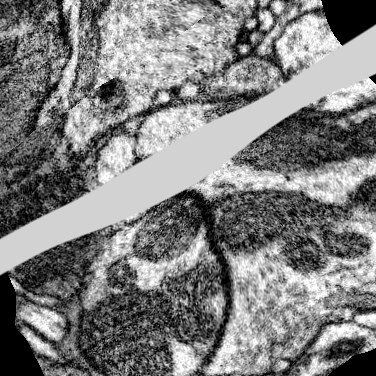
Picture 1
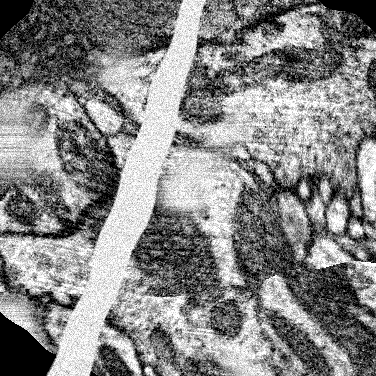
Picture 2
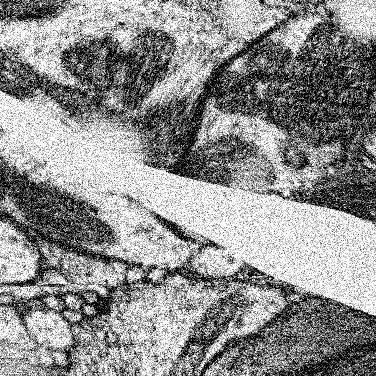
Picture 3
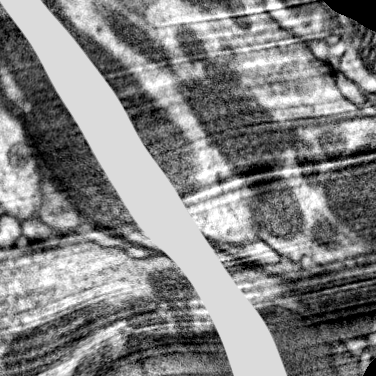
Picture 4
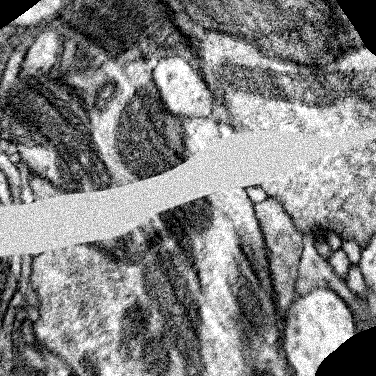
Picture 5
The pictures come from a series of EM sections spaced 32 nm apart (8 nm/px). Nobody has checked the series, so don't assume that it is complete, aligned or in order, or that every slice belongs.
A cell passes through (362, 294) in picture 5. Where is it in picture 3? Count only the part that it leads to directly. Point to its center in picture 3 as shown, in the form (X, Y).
(53, 302)

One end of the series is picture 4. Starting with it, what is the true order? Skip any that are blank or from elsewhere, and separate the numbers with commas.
4, 2, 1, 3, 5

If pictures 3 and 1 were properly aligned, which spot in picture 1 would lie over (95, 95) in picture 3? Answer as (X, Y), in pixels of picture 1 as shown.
(333, 231)

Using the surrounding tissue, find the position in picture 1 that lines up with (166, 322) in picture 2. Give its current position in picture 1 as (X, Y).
(321, 292)

